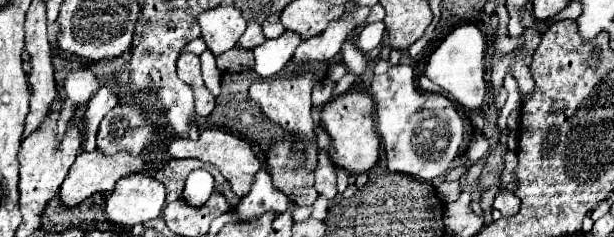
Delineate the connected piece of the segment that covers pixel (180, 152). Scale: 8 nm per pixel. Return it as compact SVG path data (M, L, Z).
M203 131L197 141L191 141L191 139L175 139L169 145L169 155L173 159L201 159L205 163L215 165L223 173L223 177L231 183L233 193L237 197L245 197L249 193L253 175L261 169L261 163L255 157L251 145L245 139L239 139L239 137L235 137L231 133L225 133L225 131Z

